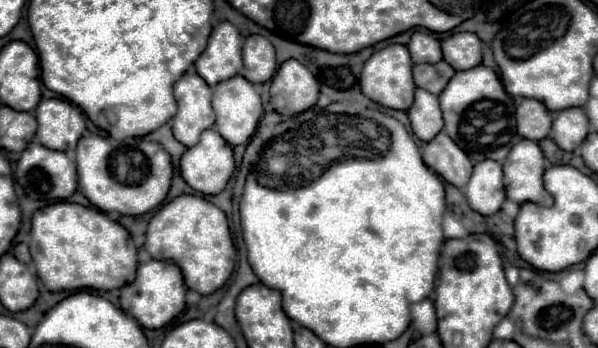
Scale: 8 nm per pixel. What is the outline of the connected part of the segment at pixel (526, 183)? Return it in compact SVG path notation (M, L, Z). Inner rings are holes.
M521 139L503 163L505 175L505 191L507 197L515 203L535 201L543 205L551 205L551 197L543 193L543 171L545 171L545 157L535 141Z

